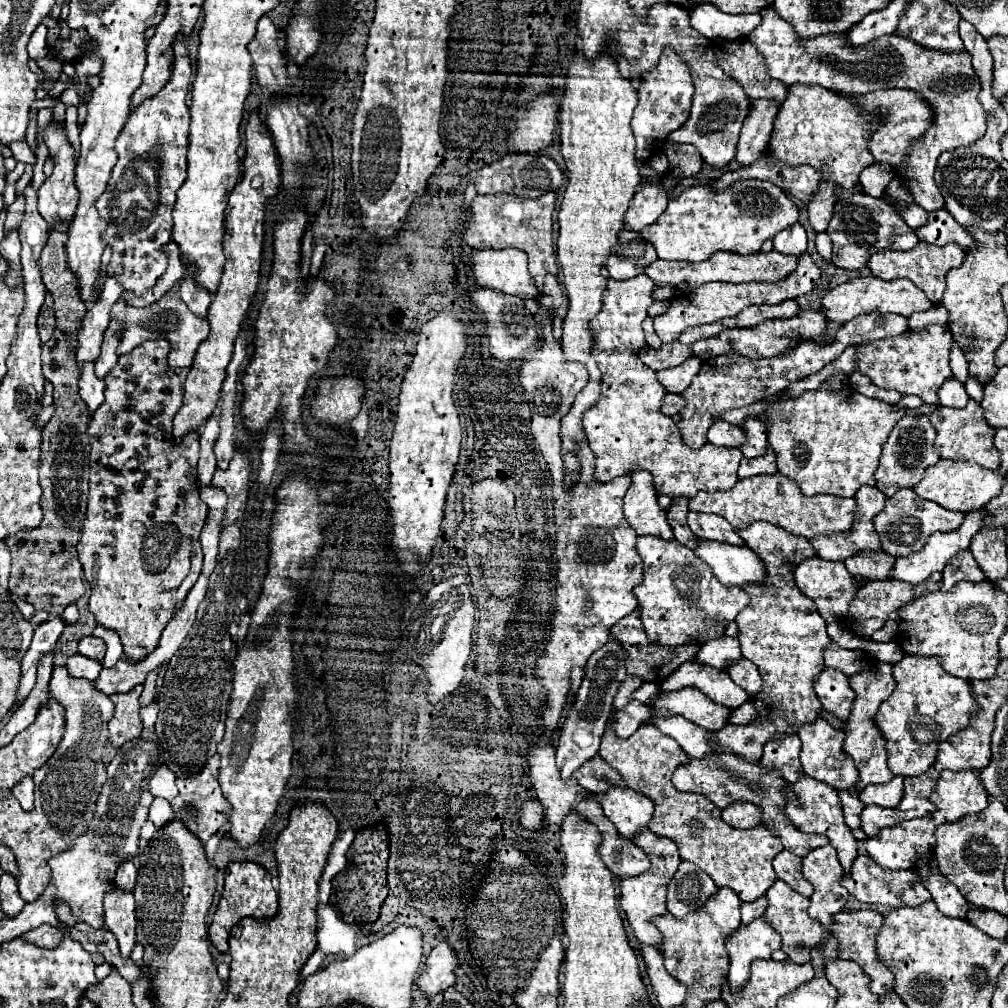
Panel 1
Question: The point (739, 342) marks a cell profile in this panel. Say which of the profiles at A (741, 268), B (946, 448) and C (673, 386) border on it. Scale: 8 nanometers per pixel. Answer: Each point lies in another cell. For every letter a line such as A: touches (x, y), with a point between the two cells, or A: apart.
A: apart
B: apart
C: touches (697, 357)

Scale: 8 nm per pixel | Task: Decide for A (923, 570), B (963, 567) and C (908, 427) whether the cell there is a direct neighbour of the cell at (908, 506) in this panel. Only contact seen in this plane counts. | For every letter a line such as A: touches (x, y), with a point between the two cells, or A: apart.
A: touches (930, 536)
B: apart
C: touches (898, 490)

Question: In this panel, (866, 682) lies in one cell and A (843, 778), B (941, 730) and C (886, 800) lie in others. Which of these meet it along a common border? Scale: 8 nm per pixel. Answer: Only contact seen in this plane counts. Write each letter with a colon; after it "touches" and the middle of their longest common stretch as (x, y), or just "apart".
A: touches (851, 758)
B: touches (878, 727)
C: touches (877, 783)

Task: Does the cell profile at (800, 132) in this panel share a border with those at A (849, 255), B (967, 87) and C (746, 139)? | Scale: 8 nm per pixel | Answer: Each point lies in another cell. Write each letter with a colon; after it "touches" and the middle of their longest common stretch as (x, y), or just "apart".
A: touches (831, 215)
B: touches (813, 84)
C: touches (772, 130)

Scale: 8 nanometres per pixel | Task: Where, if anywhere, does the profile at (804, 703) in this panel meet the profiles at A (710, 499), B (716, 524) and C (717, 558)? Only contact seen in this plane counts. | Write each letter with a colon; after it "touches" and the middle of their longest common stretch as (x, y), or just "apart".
A: touches (774, 525)
B: touches (739, 536)
C: touches (762, 563)

